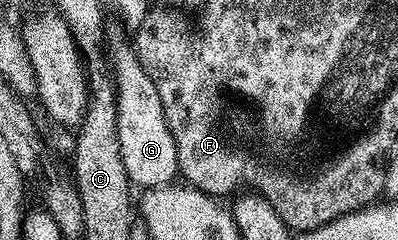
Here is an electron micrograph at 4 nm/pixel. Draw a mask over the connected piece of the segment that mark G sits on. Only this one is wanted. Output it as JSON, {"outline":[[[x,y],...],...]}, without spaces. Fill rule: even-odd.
{"outline":[[[131,44],[116,45],[113,49],[111,46],[110,68],[116,83],[118,143],[129,182],[141,190],[173,184],[180,171],[178,151],[174,145],[174,135],[170,135],[170,127],[162,111],[162,99],[158,99],[158,87],[154,87],[150,75],[146,75],[146,71],[140,66],[140,60]]]}

